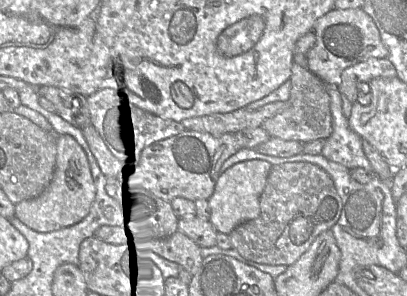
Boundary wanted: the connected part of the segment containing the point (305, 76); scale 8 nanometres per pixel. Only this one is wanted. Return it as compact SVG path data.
M293 62L291 68L290 97L287 107L280 113L266 119L262 127L271 137L284 140L295 140L307 143L315 139L327 139L333 131L333 118L330 110L330 96L327 84L307 67Z

